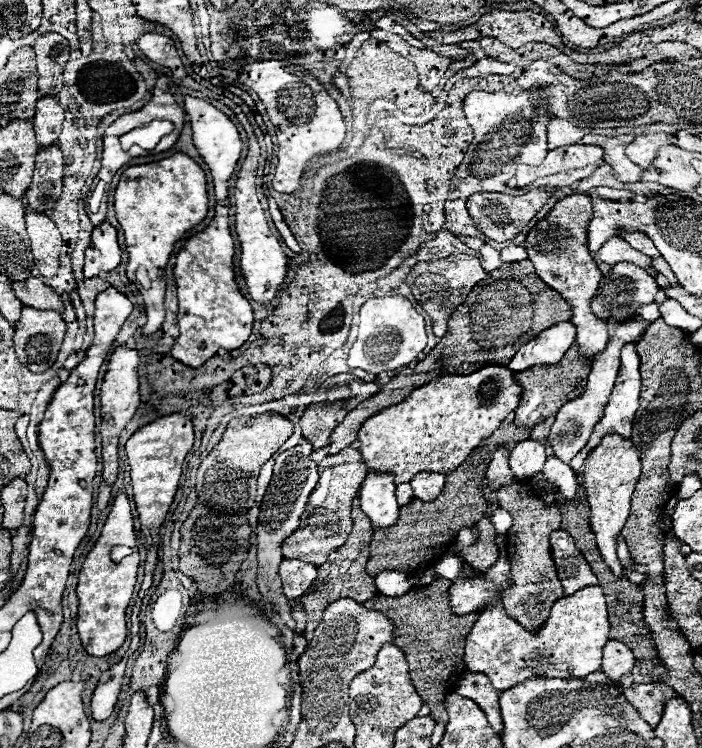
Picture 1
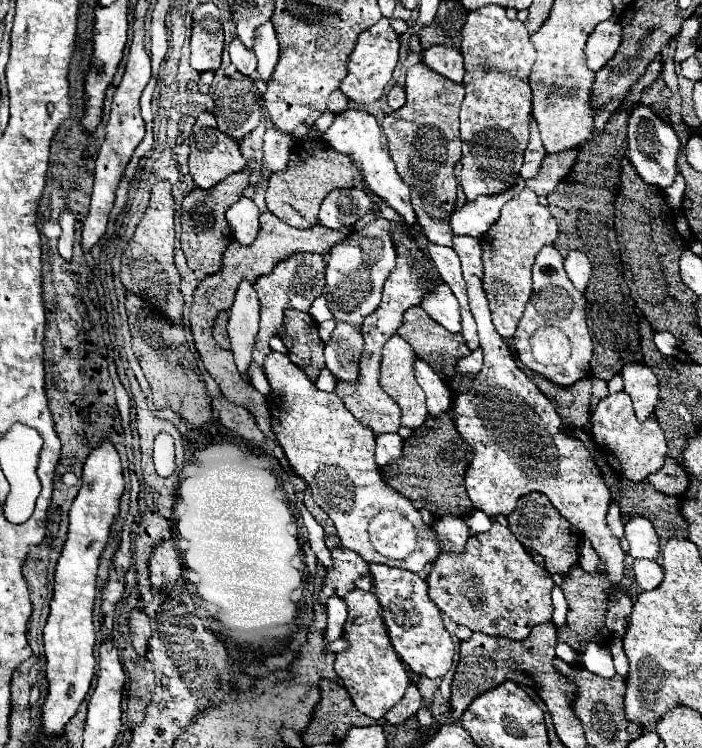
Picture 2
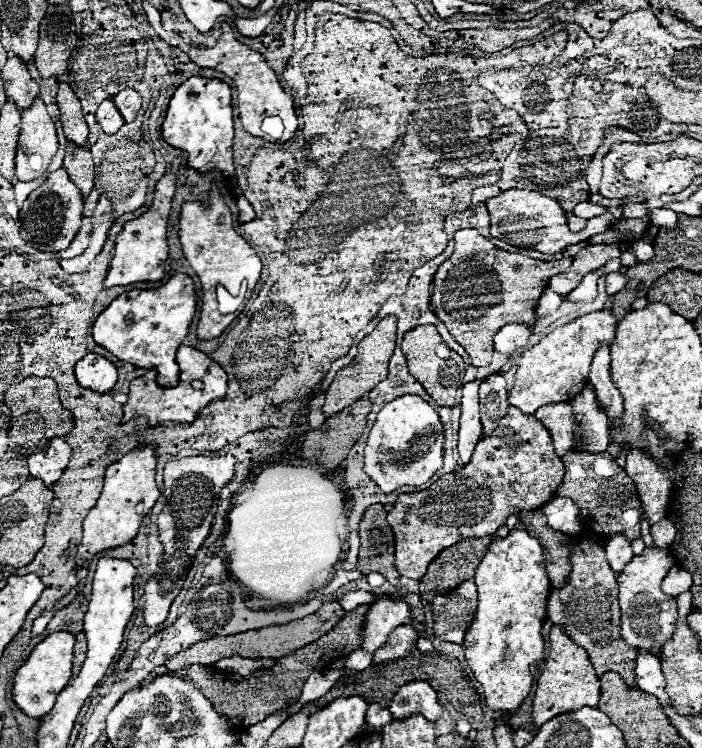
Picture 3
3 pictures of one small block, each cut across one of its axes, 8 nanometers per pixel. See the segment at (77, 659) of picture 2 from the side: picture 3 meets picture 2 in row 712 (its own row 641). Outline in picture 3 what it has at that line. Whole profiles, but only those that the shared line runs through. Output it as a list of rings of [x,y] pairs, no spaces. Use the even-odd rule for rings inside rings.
[[[54,632],[44,638],[28,656],[28,660],[14,674],[12,700],[16,706],[30,718],[40,718],[48,714],[54,706],[56,696],[68,686],[72,676],[72,654],[74,654],[74,636],[70,632]]]

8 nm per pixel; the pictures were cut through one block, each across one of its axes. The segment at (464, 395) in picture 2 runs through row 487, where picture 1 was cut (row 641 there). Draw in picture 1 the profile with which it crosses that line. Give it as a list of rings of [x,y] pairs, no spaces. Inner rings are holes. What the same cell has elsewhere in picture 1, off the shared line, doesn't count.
[[[586,586],[572,596],[556,600],[542,628],[530,632],[504,612],[498,600],[484,612],[466,636],[464,660],[468,672],[482,672],[496,690],[504,692],[522,680],[532,678],[584,678],[600,670],[602,648],[608,640],[608,612],[600,586]]]

